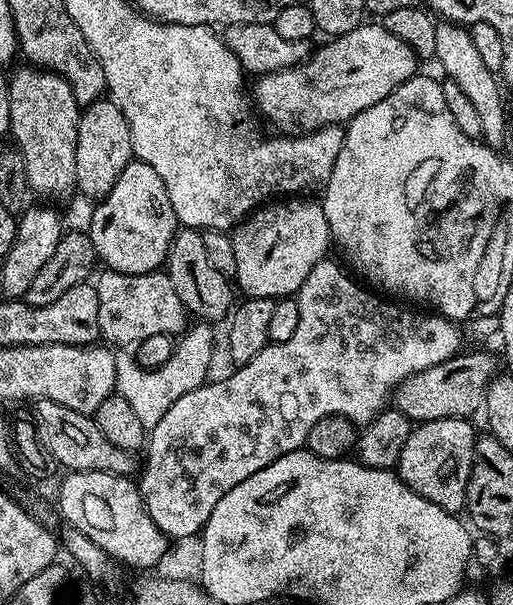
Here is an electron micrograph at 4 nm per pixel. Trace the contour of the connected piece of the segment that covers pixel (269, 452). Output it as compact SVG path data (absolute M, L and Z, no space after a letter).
M324 258L319 264L312 266L308 278L304 278L302 289L296 294L300 310L300 326L296 326L296 334L292 334L292 338L288 338L288 342L280 342L279 344L271 342L264 350L260 350L256 354L256 358L252 358L252 362L235 367L231 376L226 376L223 380L211 379L209 382L201 384L196 390L188 390L188 394L184 394L184 398L176 398L176 402L172 402L172 406L168 406L164 418L160 418L160 422L156 422L156 426L149 429L148 439L144 445L146 465L142 468L142 480L137 481L138 495L141 496L142 505L145 506L152 522L156 522L158 529L168 538L177 541L182 540L186 535L199 535L203 526L208 522L212 510L216 510L216 502L220 502L220 498L224 498L224 494L228 494L228 490L232 490L232 486L240 486L240 482L244 482L244 478L252 478L252 474L256 474L256 470L264 470L264 466L276 462L276 458L289 452L299 451L306 443L308 430L312 430L312 426L316 426L316 422L320 422L320 418L347 416L356 426L371 424L380 413L386 411L392 400L392 393L409 376L420 374L445 360L451 360L453 356L459 355L463 351L462 336L458 333L459 325L455 321L447 320L441 314L425 316L422 310L418 310L418 313L409 312L408 309L398 305L401 303L391 302L389 299L375 294L369 287L366 287L367 289L361 288L336 261L330 259Z

